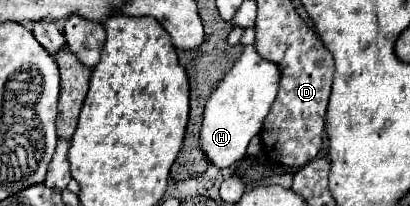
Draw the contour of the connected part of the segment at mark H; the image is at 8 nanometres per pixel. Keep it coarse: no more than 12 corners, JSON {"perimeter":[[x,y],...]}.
{"perimeter":[[251,45],[211,93],[199,143],[223,169],[245,157],[279,89]]}

